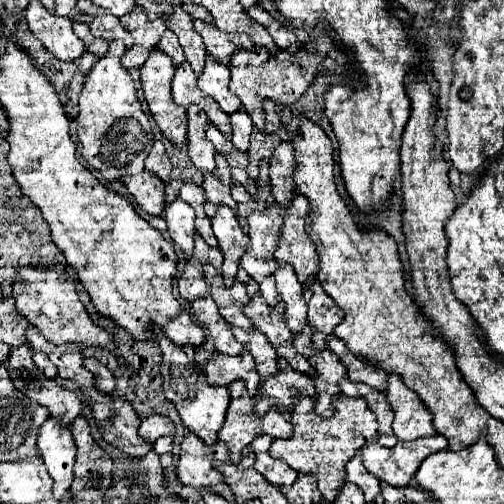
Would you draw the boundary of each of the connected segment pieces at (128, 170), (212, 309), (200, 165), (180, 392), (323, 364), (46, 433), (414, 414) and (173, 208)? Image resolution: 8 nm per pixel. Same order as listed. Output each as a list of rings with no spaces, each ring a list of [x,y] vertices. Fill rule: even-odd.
[[[111,41],[109,51],[103,59],[95,63],[89,71],[85,87],[79,95],[79,141],[83,145],[81,155],[85,161],[101,173],[107,183],[123,181],[145,169],[145,159],[153,147],[153,131],[149,117],[141,111],[137,99],[137,87],[121,67],[121,57],[125,53],[123,41]]]
[[[211,297],[205,299],[197,299],[195,303],[191,303],[193,307],[193,315],[197,319],[197,323],[203,327],[203,331],[213,339],[215,349],[219,353],[227,353],[227,355],[241,355],[245,351],[245,347],[233,337],[227,321],[219,315],[217,305]]]
[[[189,105],[187,119],[189,119],[187,145],[193,165],[203,173],[215,173],[215,149],[211,141],[205,137],[205,129],[209,125],[205,111],[197,109],[197,105]]]
[[[161,337],[159,341],[159,351],[163,355],[163,363],[161,363],[161,375],[163,375],[163,389],[169,401],[175,403],[183,425],[197,433],[197,437],[201,437],[201,441],[205,441],[207,445],[215,445],[219,441],[217,433],[223,427],[225,421],[225,413],[231,401],[229,389],[225,387],[211,387],[207,383],[205,373],[201,371],[201,367],[177,345],[173,345],[167,337]]]
[[[329,349],[319,351],[315,357],[309,359],[311,367],[317,371],[315,377],[315,389],[319,391],[316,398],[315,412],[321,417],[331,417],[333,413],[329,411],[331,407],[331,399],[341,395],[339,389],[339,381],[347,375],[347,369],[343,367],[343,363],[339,361],[339,357],[335,353],[331,353]]]
[[[49,417],[37,433],[37,447],[51,479],[55,481],[53,495],[61,499],[73,483],[73,463],[77,453],[69,427],[61,425],[59,417]]]
[[[389,375],[389,389],[385,395],[395,411],[393,431],[399,441],[413,441],[437,433],[431,411],[415,391],[407,389],[407,385],[397,375]]]
[[[179,197],[171,203],[165,205],[165,221],[167,221],[167,231],[171,239],[179,245],[179,249],[185,253],[185,257],[193,255],[193,237],[195,237],[195,213],[181,201]]]

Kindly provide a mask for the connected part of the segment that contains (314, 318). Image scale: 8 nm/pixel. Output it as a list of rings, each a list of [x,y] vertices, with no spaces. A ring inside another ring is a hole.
[[[319,281],[305,291],[305,301],[309,305],[309,323],[323,335],[333,335],[335,327],[343,321],[343,311],[337,309],[333,299],[321,289]]]

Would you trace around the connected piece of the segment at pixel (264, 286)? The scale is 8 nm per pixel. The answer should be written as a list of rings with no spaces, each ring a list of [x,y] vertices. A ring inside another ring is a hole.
[[[269,205],[265,211],[253,211],[249,215],[249,249],[241,257],[241,267],[253,277],[259,287],[261,295],[265,297],[269,307],[277,307],[279,293],[275,287],[275,271],[277,261],[273,257],[277,249],[277,241],[281,235],[283,217],[279,215],[277,205]]]

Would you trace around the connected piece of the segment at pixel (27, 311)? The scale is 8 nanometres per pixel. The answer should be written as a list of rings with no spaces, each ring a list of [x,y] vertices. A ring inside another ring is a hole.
[[[23,267],[19,271],[19,279],[13,283],[13,295],[17,299],[17,313],[21,313],[31,325],[35,325],[47,341],[51,343],[75,343],[81,349],[87,347],[105,347],[109,341],[109,333],[97,327],[85,305],[79,301],[75,283],[69,275],[59,275],[47,269]]]

